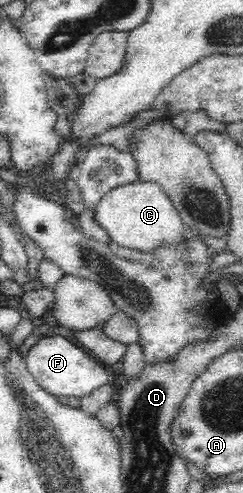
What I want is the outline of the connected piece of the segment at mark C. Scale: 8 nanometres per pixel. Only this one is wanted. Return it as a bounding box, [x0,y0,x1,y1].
[94,181,186,252]

